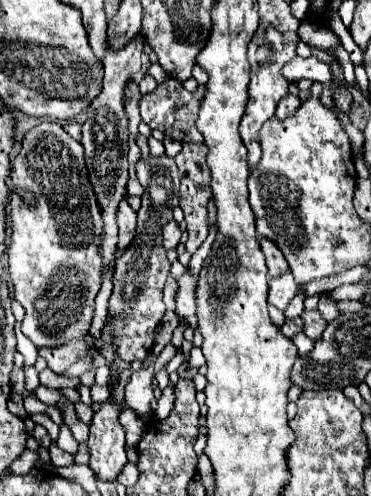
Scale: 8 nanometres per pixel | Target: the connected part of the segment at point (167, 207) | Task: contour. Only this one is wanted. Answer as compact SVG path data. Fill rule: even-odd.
M152 156L136 162L136 174L144 186L142 206L138 210L138 230L130 248L116 260L114 292L108 302L108 320L102 328L104 356L110 362L114 354L122 360L144 360L154 346L154 330L164 316L162 290L170 262L162 248L162 226L172 218L172 208L178 204L178 168L170 156Z

